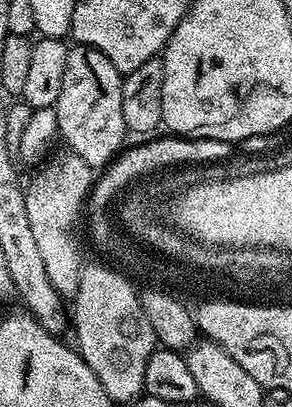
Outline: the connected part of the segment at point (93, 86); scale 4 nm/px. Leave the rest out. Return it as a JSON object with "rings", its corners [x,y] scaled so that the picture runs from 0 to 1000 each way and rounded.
{"rings":[[[253,106],[229,133],[229,162],[216,170],[216,221],[202,221],[202,241],[188,258],[199,285],[199,319],[219,361],[271,378],[325,418],[373,405],[432,361],[435,317],[421,300],[421,221],[414,199],[421,182],[380,162],[380,143],[339,123],[295,108]]]}

